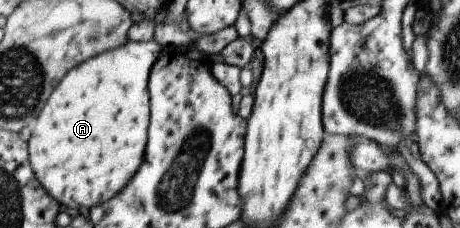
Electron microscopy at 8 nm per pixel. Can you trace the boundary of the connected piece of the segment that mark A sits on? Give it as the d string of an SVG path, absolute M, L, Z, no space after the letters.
M153 39L147 42L130 42L126 41L120 47L102 52L97 56L84 60L82 63L72 67L56 85L56 89L50 93L46 105L42 106L40 113L36 116L35 123L31 130L31 137L27 141L27 158L29 161L32 175L38 180L43 190L48 196L54 198L59 205L66 209L80 209L86 207L90 209L92 206L101 204L120 193L124 186L132 179L136 170L140 167L144 157L144 148L147 140L147 125L149 124L149 95L147 90L148 76L152 64L158 59L160 53L166 50Z

